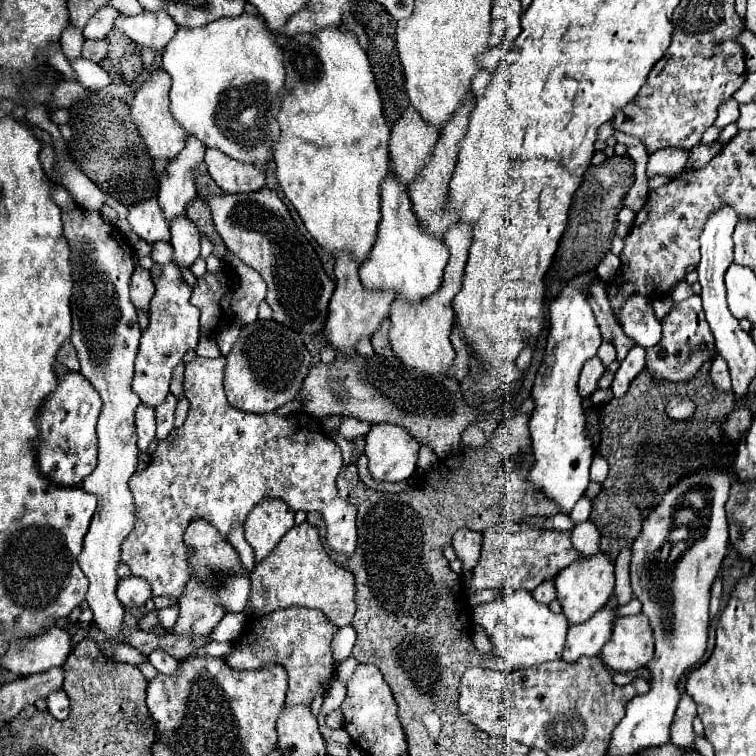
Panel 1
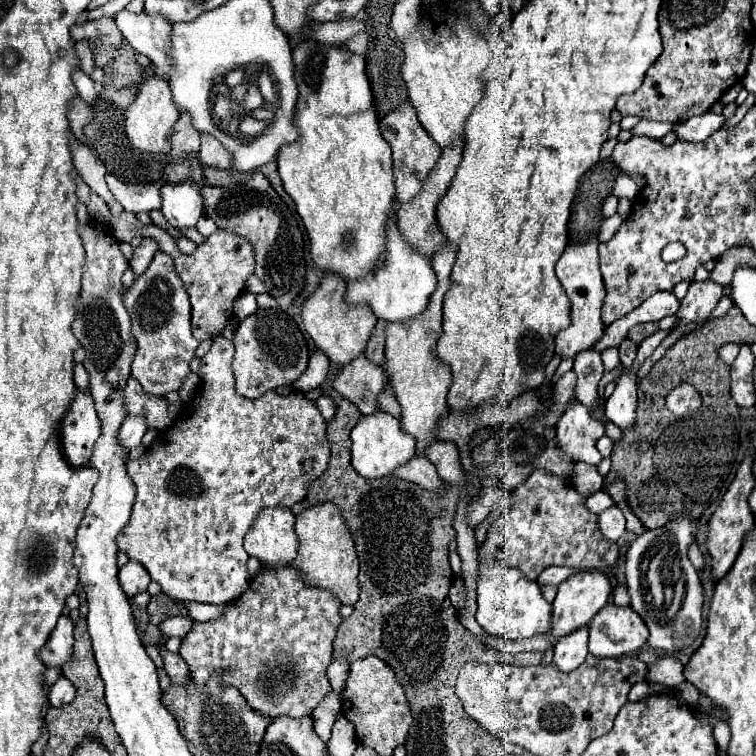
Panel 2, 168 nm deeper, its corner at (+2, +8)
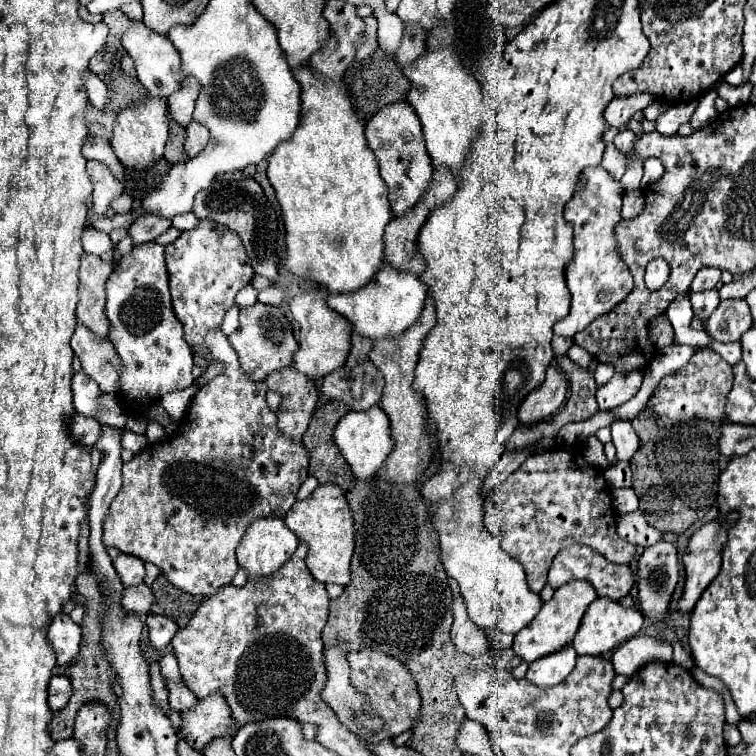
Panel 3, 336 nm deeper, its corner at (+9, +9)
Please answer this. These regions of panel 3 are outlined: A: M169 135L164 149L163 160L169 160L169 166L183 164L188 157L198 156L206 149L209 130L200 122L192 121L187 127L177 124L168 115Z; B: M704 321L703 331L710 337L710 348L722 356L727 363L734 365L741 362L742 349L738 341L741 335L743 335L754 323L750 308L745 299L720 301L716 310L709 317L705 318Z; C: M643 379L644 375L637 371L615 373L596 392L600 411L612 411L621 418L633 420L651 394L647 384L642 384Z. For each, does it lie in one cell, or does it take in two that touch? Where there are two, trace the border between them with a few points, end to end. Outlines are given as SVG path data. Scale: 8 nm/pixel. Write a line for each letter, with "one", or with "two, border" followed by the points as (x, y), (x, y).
A: two, border (186, 127), (183, 153), (187, 157)
B: two, border (710, 339), (714, 338), (722, 342), (737, 341)
C: two, border (642, 384), (636, 394), (611, 410)

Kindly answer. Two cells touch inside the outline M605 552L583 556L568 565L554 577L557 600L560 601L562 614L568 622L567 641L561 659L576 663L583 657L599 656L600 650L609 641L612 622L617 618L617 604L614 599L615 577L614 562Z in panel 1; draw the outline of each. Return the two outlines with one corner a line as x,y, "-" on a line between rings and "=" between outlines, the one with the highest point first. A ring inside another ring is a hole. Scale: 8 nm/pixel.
605,552
589,557
583,556
564,570
560,570
554,577
557,600
560,601
562,614
566,617
568,626
585,623
614,599
615,566
608,556
=
613,599
585,623
569,626
561,659
576,663
583,657
599,656
600,650
611,636
612,622
617,618
616,608

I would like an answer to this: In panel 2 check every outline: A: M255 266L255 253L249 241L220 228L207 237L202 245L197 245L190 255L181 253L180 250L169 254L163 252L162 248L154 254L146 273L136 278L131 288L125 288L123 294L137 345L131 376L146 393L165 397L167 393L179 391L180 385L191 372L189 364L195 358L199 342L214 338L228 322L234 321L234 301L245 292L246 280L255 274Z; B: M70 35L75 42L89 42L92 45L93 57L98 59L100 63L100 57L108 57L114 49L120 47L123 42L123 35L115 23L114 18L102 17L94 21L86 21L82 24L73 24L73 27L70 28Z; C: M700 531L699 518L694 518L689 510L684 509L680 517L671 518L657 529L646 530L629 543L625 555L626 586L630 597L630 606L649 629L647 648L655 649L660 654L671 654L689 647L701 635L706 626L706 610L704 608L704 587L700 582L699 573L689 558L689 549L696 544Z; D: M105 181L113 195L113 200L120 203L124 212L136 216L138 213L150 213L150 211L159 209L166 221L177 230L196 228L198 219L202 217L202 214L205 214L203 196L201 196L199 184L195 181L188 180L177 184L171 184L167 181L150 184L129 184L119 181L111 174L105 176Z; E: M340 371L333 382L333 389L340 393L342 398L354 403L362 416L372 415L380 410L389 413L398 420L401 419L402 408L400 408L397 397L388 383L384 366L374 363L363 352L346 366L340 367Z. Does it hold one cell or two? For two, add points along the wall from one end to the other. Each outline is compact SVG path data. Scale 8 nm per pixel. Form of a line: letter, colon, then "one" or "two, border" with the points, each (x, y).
A: two, border (171, 254), (175, 271), (189, 296), (191, 306), (190, 329), (198, 342)
B: one
C: one
D: two, border (164, 181), (160, 188), (161, 210)
E: two, border (388, 383), (375, 398), (378, 410)

